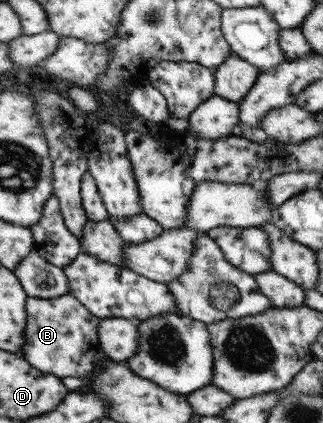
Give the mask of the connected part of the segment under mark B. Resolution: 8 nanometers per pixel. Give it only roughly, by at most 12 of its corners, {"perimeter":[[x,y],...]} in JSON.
{"perimeter":[[71,294],[27,296],[20,353],[85,381],[107,358],[99,318]]}

